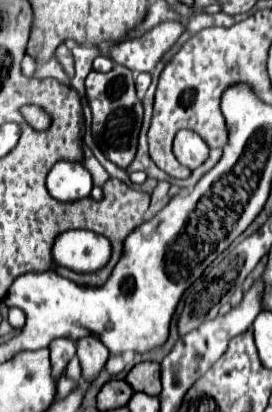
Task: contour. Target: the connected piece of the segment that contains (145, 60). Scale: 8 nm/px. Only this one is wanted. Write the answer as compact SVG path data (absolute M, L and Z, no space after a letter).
M165 21L147 31L141 39L129 39L109 47L109 57L115 63L137 73L153 71L161 57L177 43L183 33L185 27L181 23Z

